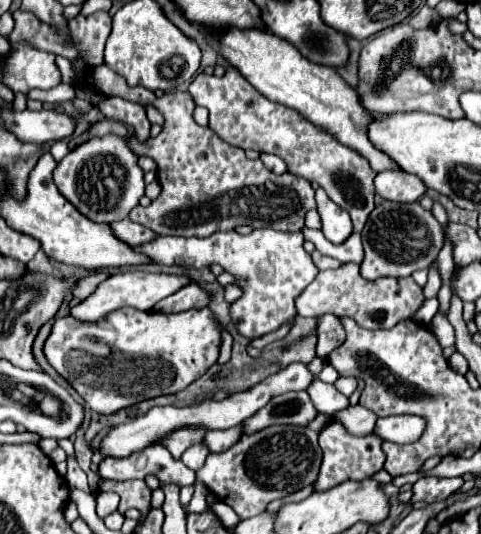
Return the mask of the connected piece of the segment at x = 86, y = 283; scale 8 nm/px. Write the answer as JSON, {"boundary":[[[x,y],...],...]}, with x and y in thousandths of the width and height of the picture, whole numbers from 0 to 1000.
{"boundary":[[[218,511],[173,519],[173,522],[160,530],[160,537],[152,541],[152,560],[177,560],[177,556],[185,556],[185,552],[193,549],[193,541],[202,537],[202,530],[210,530],[218,519],[222,519]]]}

